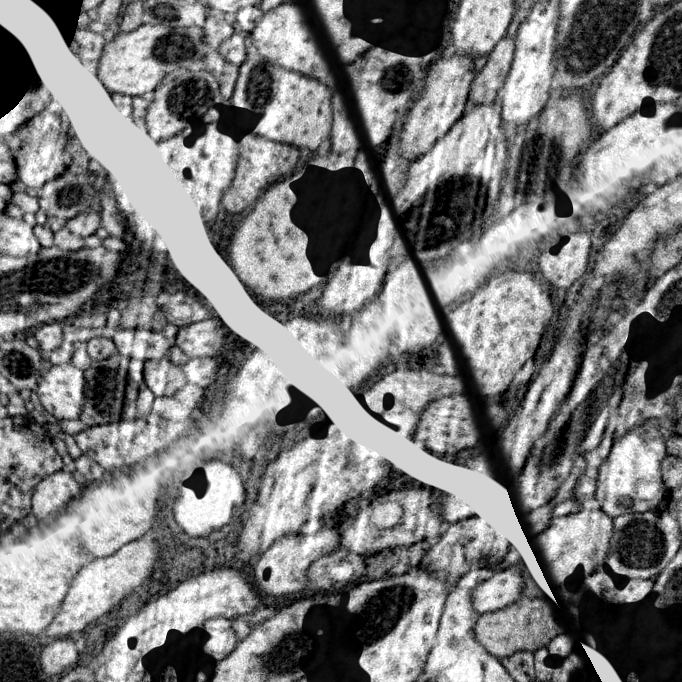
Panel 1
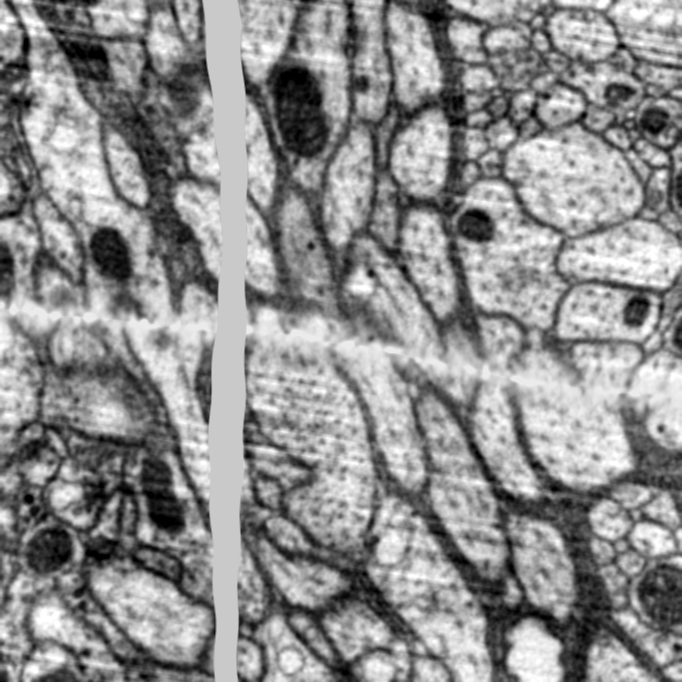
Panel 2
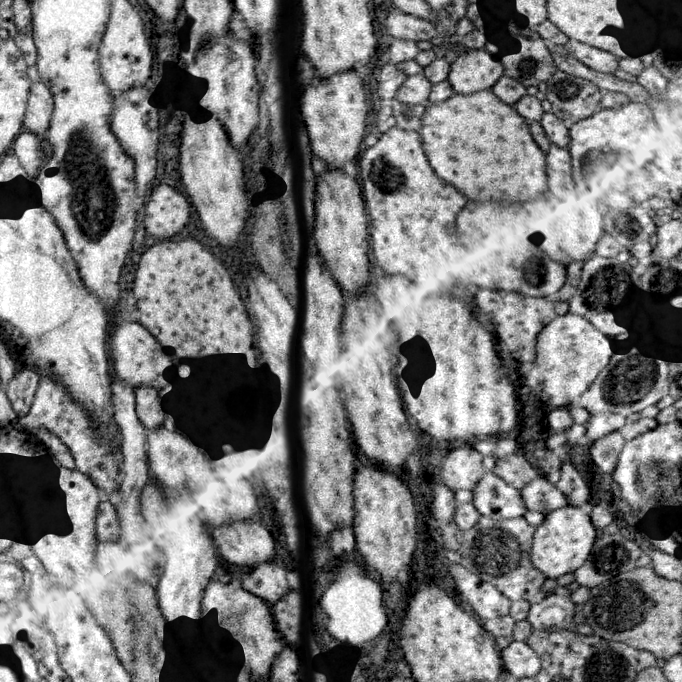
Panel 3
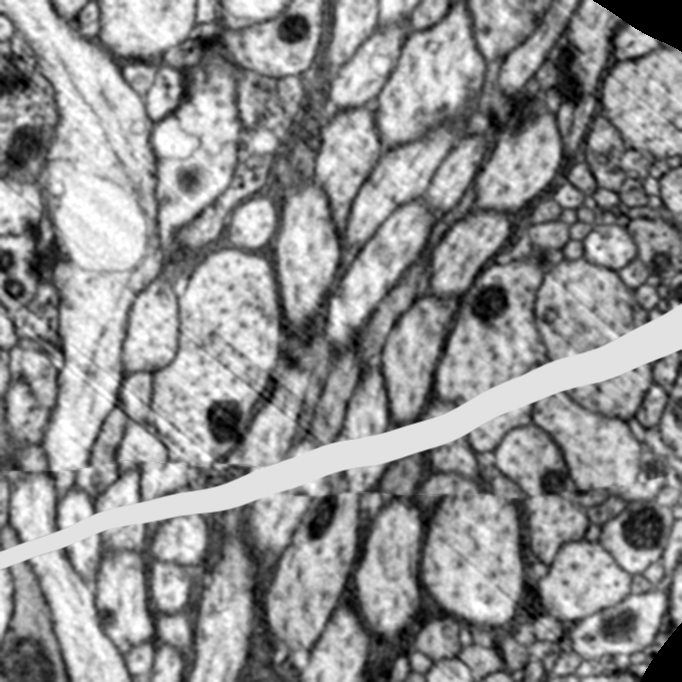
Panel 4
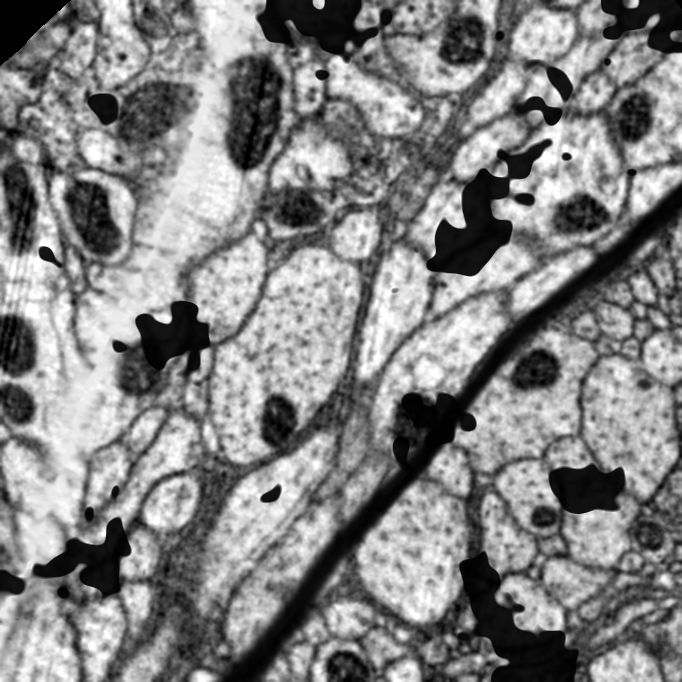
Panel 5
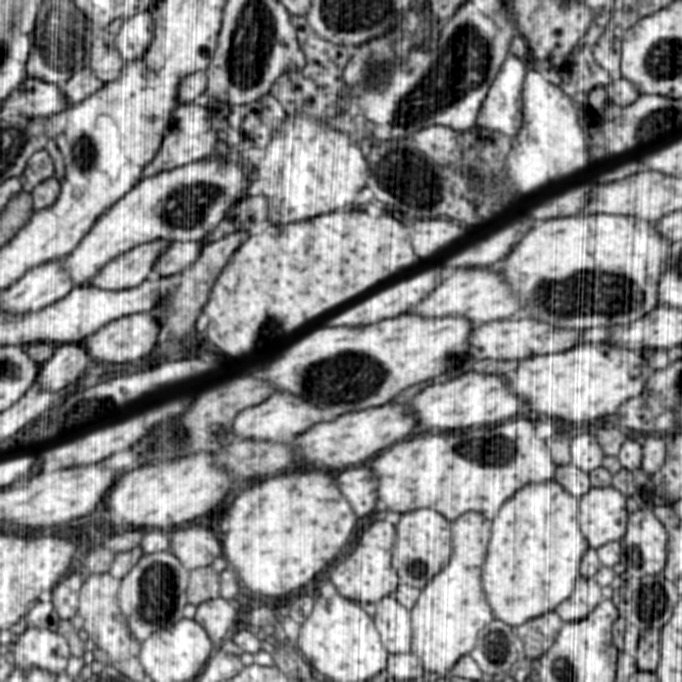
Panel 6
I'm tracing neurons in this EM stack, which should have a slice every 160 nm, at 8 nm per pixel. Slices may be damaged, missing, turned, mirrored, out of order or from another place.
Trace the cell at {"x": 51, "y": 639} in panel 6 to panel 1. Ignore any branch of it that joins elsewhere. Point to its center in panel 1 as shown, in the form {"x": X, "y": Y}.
{"x": 57, "y": 490}

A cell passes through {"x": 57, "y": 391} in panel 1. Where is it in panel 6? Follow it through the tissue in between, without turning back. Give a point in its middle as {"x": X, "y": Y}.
{"x": 177, "y": 653}

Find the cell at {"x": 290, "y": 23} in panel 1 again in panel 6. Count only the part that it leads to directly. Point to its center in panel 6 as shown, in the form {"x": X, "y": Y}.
{"x": 448, "y": 612}

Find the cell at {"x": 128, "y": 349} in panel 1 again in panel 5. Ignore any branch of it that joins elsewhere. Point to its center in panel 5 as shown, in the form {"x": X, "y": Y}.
{"x": 341, "y": 681}

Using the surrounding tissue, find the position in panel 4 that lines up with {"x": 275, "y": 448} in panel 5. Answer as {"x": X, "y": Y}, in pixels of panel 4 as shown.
{"x": 231, "y": 453}

